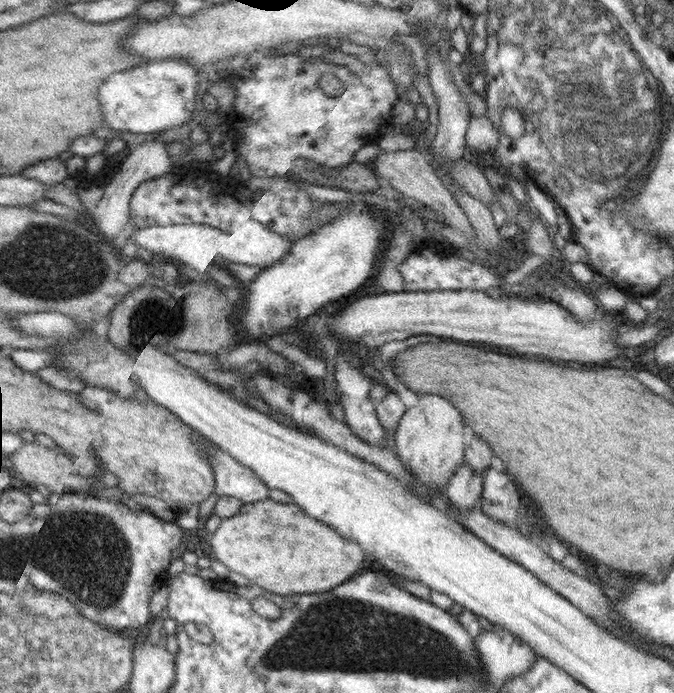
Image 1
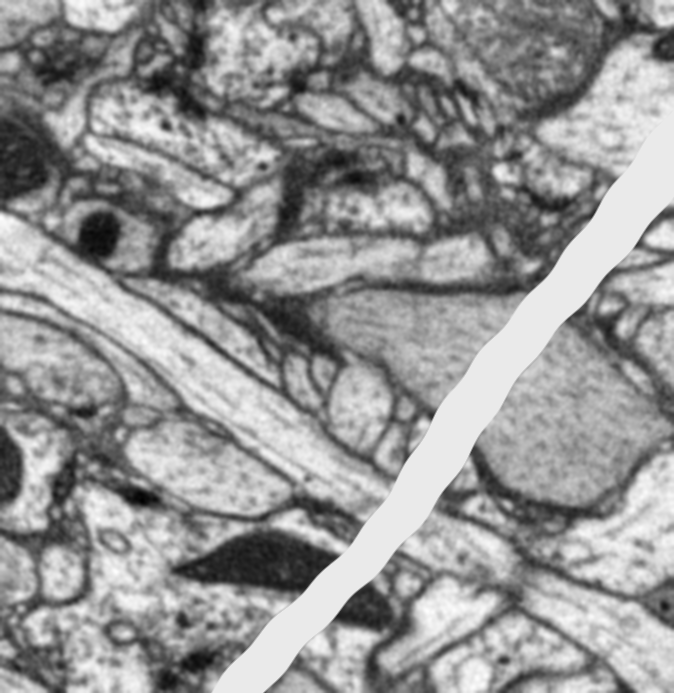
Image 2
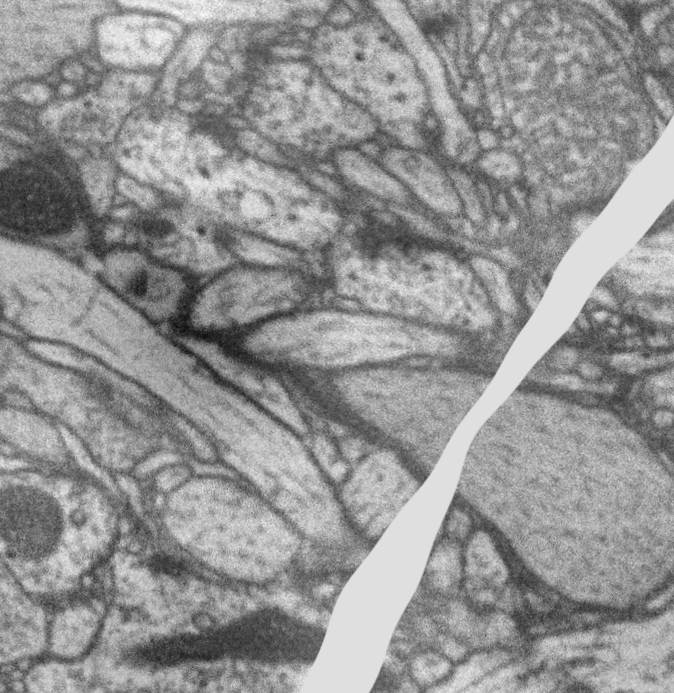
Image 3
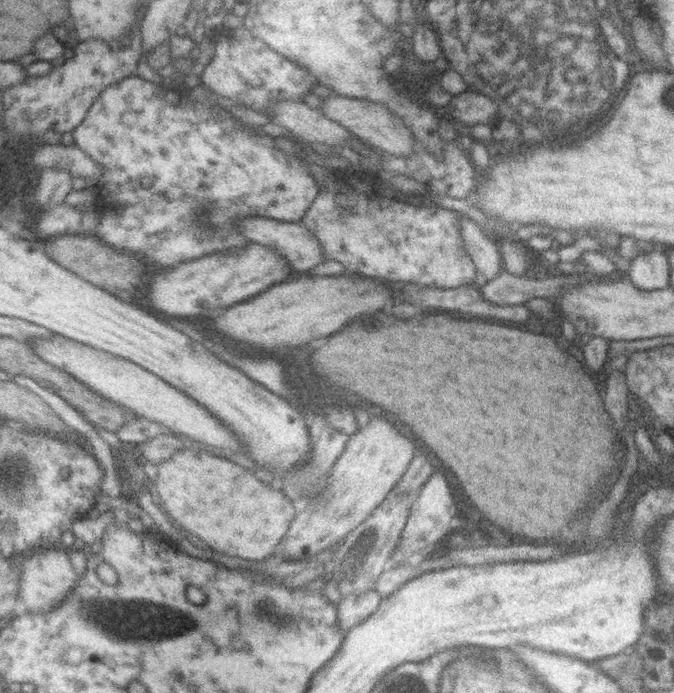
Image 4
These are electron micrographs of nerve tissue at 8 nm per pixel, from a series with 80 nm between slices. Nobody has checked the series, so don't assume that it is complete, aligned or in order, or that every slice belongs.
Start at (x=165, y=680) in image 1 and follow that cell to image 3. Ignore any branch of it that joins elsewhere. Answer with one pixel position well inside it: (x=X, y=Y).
(x=73, y=626)

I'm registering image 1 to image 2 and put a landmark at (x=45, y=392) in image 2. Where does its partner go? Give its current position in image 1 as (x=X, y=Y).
(x=146, y=486)

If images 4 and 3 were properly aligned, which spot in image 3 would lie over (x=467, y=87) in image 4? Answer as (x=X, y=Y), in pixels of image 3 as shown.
(x=504, y=143)

